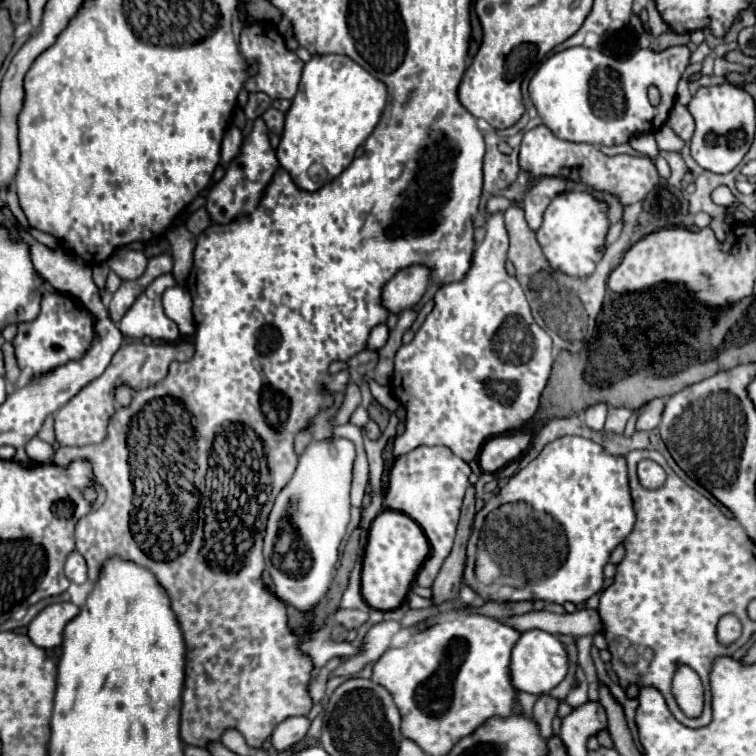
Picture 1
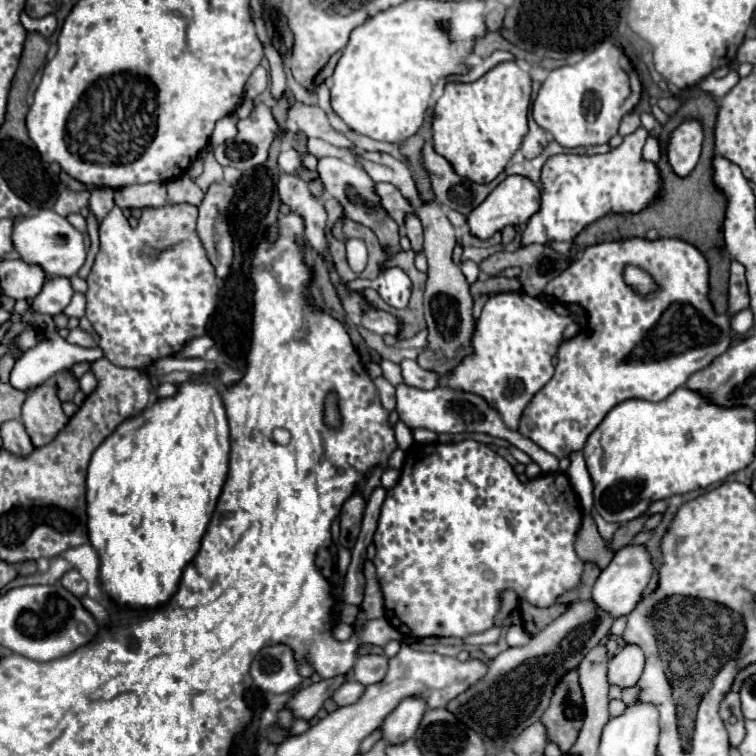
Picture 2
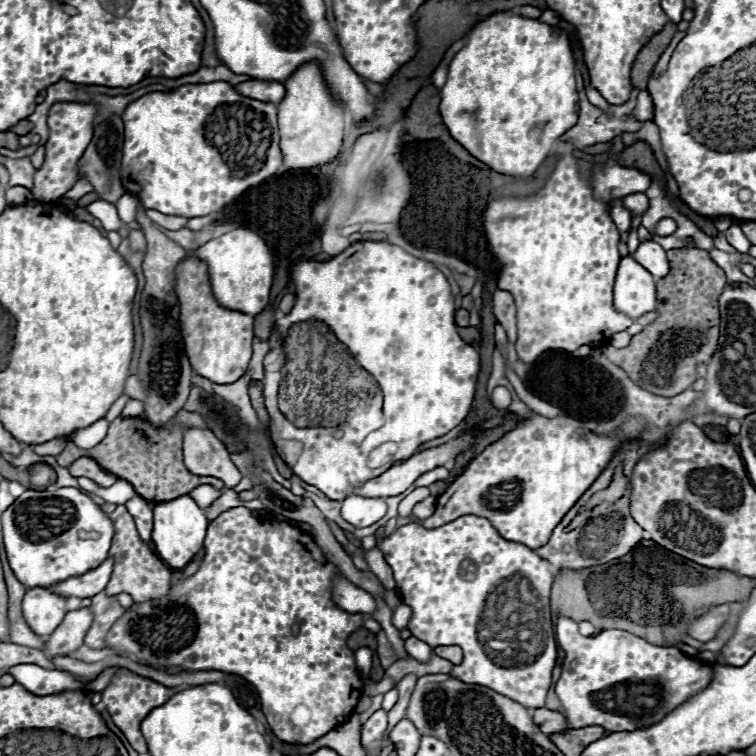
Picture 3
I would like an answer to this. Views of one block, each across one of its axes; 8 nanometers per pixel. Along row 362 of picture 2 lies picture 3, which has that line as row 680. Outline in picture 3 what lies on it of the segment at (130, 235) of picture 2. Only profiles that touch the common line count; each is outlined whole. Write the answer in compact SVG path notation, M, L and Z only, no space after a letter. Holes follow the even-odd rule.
M122 670L122 672L118 672L118 674L112 678L110 686L102 692L102 702L106 704L106 710L110 712L112 722L124 732L126 740L130 742L130 746L132 746L138 754L144 754L144 752L148 752L148 748L146 748L144 736L140 734L140 722L144 720L144 716L146 716L152 708L164 704L164 702L166 702L170 696L174 696L176 692L178 692L178 688L166 688L164 684L158 684L158 682L154 682L154 680L150 680L150 678L136 676L136 674L130 672L130 670Z

